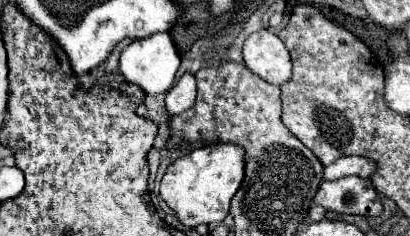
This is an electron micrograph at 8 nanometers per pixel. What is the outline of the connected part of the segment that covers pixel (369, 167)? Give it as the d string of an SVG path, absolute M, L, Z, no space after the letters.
M342 156L324 168L324 180L334 180L350 174L356 174L360 178L372 178L374 172L378 172L378 164L374 164L374 160L364 156Z

